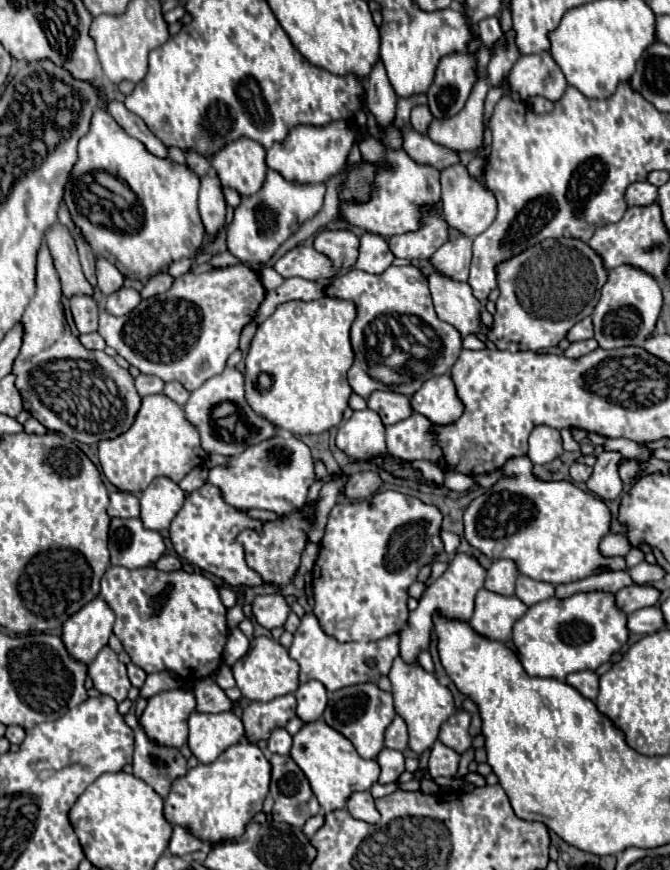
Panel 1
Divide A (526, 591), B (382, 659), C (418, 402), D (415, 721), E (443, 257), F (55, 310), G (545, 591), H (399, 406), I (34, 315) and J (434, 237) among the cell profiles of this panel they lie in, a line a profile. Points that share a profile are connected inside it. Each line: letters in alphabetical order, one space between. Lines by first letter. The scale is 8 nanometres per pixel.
A G
B
C
D
E
F I
H
J

